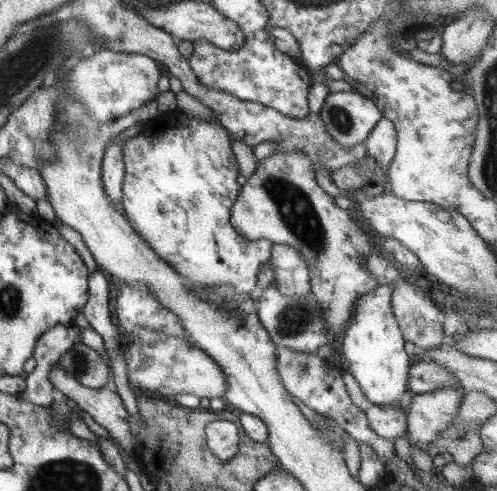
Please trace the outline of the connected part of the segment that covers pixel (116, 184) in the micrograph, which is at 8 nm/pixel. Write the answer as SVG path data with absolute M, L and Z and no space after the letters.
M123 143L107 144L104 157L102 158L102 185L108 193L108 199L115 205L120 205L122 200L122 180L126 174L126 167L122 163Z

